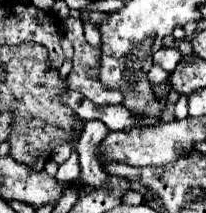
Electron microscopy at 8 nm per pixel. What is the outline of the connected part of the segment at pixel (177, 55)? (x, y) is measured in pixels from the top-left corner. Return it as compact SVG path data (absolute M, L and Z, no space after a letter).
M161 48L155 56L153 56L153 64L161 66L165 72L173 72L173 68L179 64L181 60L181 52L177 48Z

